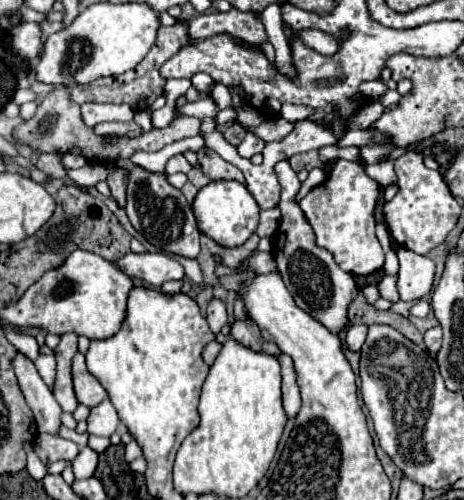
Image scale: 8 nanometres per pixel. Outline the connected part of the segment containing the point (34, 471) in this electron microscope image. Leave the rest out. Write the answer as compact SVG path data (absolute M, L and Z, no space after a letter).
M27 441L27 445L23 445L27 449L27 471L33 479L43 479L47 475L47 465L37 457L35 453L35 445Z

